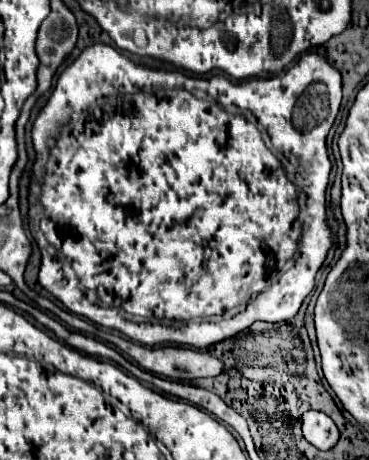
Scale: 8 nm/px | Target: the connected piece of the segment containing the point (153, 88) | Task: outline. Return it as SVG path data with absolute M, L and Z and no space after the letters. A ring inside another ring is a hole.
M95 43L95 45L91 45L91 47L85 47L85 49L83 49L83 51L81 51L81 53L79 53L79 55L77 55L77 59L75 59L75 61L71 61L71 63L69 63L69 65L67 65L67 67L65 67L65 69L63 69L63 71L61 71L61 75L59 75L59 77L57 77L57 83L55 83L55 87L53 87L53 91L51 91L51 95L49 95L49 99L47 99L47 103L45 103L45 107L43 107L43 109L41 109L41 111L39 111L39 115L37 115L37 117L35 117L35 121L33 121L33 127L31 127L31 139L33 139L33 146L34 146L34 149L35 149L35 150L36 150L36 153L37 153L37 156L36 156L36 160L35 160L35 164L33 164L33 167L32 167L32 173L33 173L33 180L32 180L32 182L31 182L31 184L30 184L30 194L29 194L29 203L30 203L30 200L31 200L31 208L30 208L30 207L29 207L29 212L28 212L28 215L29 215L29 224L31 224L31 225L32 225L32 236L33 236L33 239L34 239L34 241L35 241L35 243L36 243L36 245L37 245L37 246L38 246L38 248L39 248L39 250L40 250L40 252L41 252L41 266L40 266L40 270L39 270L39 277L37 277L37 279L38 279L38 282L39 282L39 285L41 285L41 287L43 287L43 289L45 289L45 291L49 291L49 293L51 293L51 295L53 295L53 297L55 297L55 299L59 299L59 301L61 301L61 303L63 303L63 305L65 305L65 307L67 307L67 311L69 311L69 313L75 313L75 315L79 315L79 317L85 317L85 319L89 319L89 321L93 321L93 323L97 323L97 325L101 325L101 327L107 327L107 329L115 329L115 331L119 331L119 333L123 333L123 335L125 335L125 337L129 337L129 339L131 339L131 341L135 341L135 343L139 343L139 345L147 345L147 347L153 347L153 345L179 345L179 347L191 347L191 349L209 349L209 347L211 347L211 345L215 345L215 343L221 343L221 341L225 341L225 339L231 339L231 337L235 337L235 335L239 335L239 333L241 333L241 331L245 331L245 329L249 329L249 327L251 327L251 325L253 325L253 323L255 323L255 321L267 321L267 323L279 323L279 321L289 321L289 319L293 319L293 317L295 317L295 315L297 315L297 311L299 311L299 307L301 307L301 303L303 303L303 299L305 299L305 297L307 297L307 295L309 295L309 293L311 293L311 291L313 291L313 285L315 285L315 275L317 275L317 271L319 271L319 267L321 267L321 265L323 265L323 261L325 261L325 257L327 257L327 253L329 253L329 249L331 249L331 245L333 245L333 239L331 239L331 229L329 229L329 223L327 223L327 213L325 213L325 189L327 189L327 177L329 177L329 171L331 171L331 163L329 163L329 157L327 157L327 145L325 145L325 141L327 141L327 135L329 135L329 129L331 129L331 127L333 127L333 123L335 123L335 117L337 117L337 113L339 113L339 107L341 107L341 99L343 99L343 91L341 91L341 73L339 73L339 69L337 69L337 67L333 67L333 65L331 65L331 63L329 63L329 61L327 61L327 59L325 59L325 57L323 57L323 55L317 55L317 53L303 53L303 55L301 55L301 57L299 57L299 61L297 61L297 63L295 63L295 65L293 65L293 67L289 67L289 69L287 69L287 71L285 71L285 73L281 73L281 75L275 75L275 77L269 77L269 79L251 79L251 81L243 81L243 83L231 83L231 81L229 81L229 79L227 79L227 77L223 77L223 75L213 75L213 77L209 77L209 79L207 79L207 77L193 77L193 75L187 75L187 73L181 73L181 71L165 71L165 69L151 69L151 67L147 67L147 65L137 65L137 63L133 63L133 61L131 61L131 59L129 59L129 57L125 57L125 55L123 55L123 53L119 53L119 51L117 51L117 49L113 49L113 47L111 47L111 45L105 45L105 43ZM231 105L235 105L235 107L237 107L237 109L239 109L239 111L237 111L237 113L231 113ZM247 109L249 109L249 111L251 111L251 113L253 113L253 115L255 115L255 119L257 119L257 121L259 121L259 123L261 123L261 125L263 125L263 127L265 127L265 129L267 129L267 131L269 131L269 135L271 135L271 143L273 143L273 147L279 147L279 149L281 149L281 151L283 151L283 155L285 155L285 165L283 165L283 163L281 163L281 159L279 159L279 157L277 157L277 155L275 155L275 153L273 153L273 151L271 151L271 149L269 149L269 147L267 147L267 145L265 145L265 141L263 141L263 137L261 137L261 133L259 133L259 131L257 131L257 127L255 127L255 125L253 125L253 123L249 123L249 121L245 121L245 117L243 117L243 111L247 111ZM53 135L55 135L55 143L53 143L53 147L51 147L51 144L49 144L49 146L48 146L48 141L49 141L49 139L51 139L51 137L53 137ZM235 307L245 307L245 311L241 311L241 313L237 313L237 315L233 315L233 317L231 317L231 315L229 315L229 311L231 311L231 309L235 309ZM165 319L169 319L169 321L179 321L179 323L183 323L183 327L179 327L179 329L177 329L177 327L169 327L169 325L165 325Z

